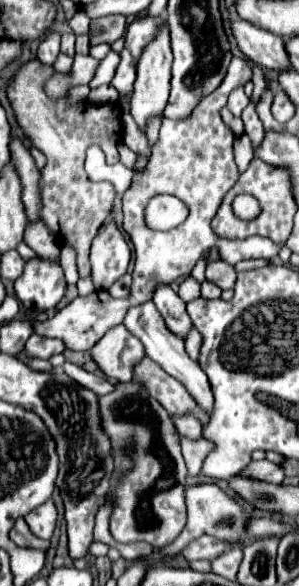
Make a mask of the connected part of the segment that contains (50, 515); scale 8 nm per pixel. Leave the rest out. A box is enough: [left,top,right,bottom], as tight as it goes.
[26,500,56,538]

